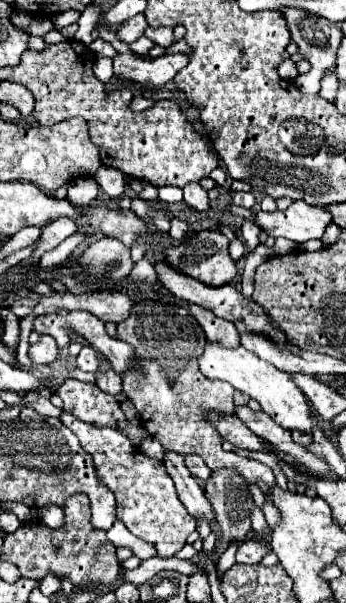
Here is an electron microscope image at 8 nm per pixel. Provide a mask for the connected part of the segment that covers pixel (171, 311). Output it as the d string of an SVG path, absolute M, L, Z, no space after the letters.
M154 300L136 302L130 316L116 326L120 340L134 348L134 358L130 370L122 374L124 394L136 406L142 426L162 442L164 448L178 454L200 454L208 468L236 468L254 486L266 480L276 482L272 470L250 458L242 458L236 452L224 452L222 436L208 420L210 410L220 410L224 414L234 414L236 406L232 402L234 388L222 380L208 380L198 370L198 358L206 346L206 334L188 308L178 308L172 304L160 304Z

